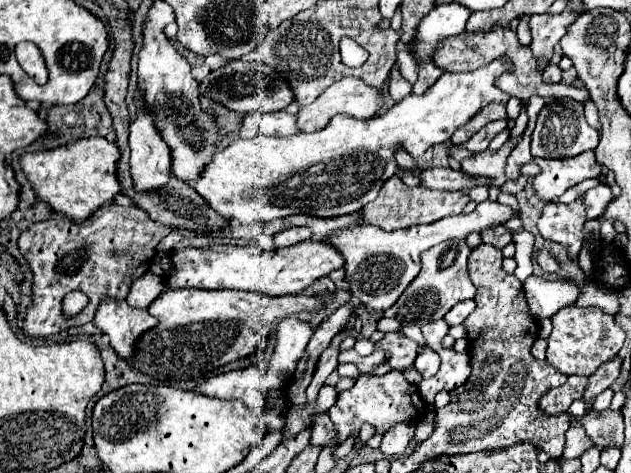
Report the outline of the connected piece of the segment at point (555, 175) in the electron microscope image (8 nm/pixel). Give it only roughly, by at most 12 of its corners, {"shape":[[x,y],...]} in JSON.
{"shape":[[594,151],[570,159],[534,159],[540,199],[552,201],[584,179],[598,177]]}

